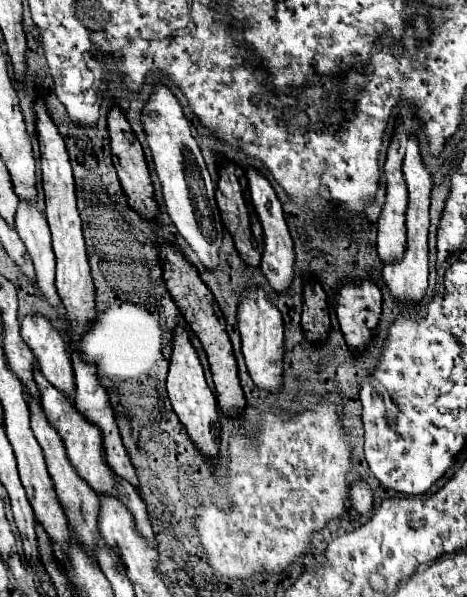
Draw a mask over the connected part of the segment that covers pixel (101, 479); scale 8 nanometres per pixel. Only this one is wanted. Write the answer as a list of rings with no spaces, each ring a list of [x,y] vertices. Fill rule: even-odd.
[[[36,368],[34,370],[34,380],[38,384],[40,390],[40,402],[42,408],[46,410],[46,418],[50,418],[50,424],[58,430],[58,434],[62,434],[62,442],[66,446],[66,454],[70,458],[70,462],[74,462],[74,470],[78,470],[78,474],[82,474],[82,478],[86,478],[86,484],[96,492],[96,494],[114,494],[114,498],[118,498],[120,502],[126,502],[126,506],[130,506],[130,514],[134,514],[134,522],[138,522],[138,532],[142,536],[146,536],[146,542],[150,542],[154,548],[158,548],[150,520],[148,520],[148,512],[146,512],[146,504],[142,502],[142,498],[138,496],[138,492],[132,488],[130,482],[118,478],[106,464],[104,460],[104,448],[102,448],[102,434],[100,430],[88,422],[76,408],[74,402],[70,398],[66,398],[60,390],[56,390]]]

